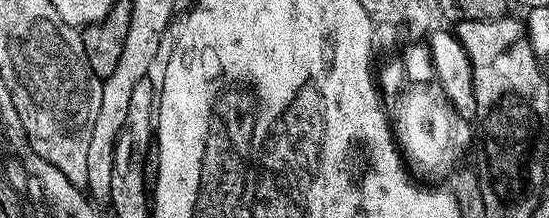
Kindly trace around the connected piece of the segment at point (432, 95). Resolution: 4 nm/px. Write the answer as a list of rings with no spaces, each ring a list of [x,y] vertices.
[[[416,80],[405,83],[396,96],[390,100],[390,123],[396,147],[402,153],[402,159],[413,180],[423,182],[428,186],[436,186],[439,180],[447,181],[452,173],[461,167],[460,159],[468,152],[468,147],[474,144],[474,128],[466,118],[455,110],[450,98],[439,82],[432,80]]]

